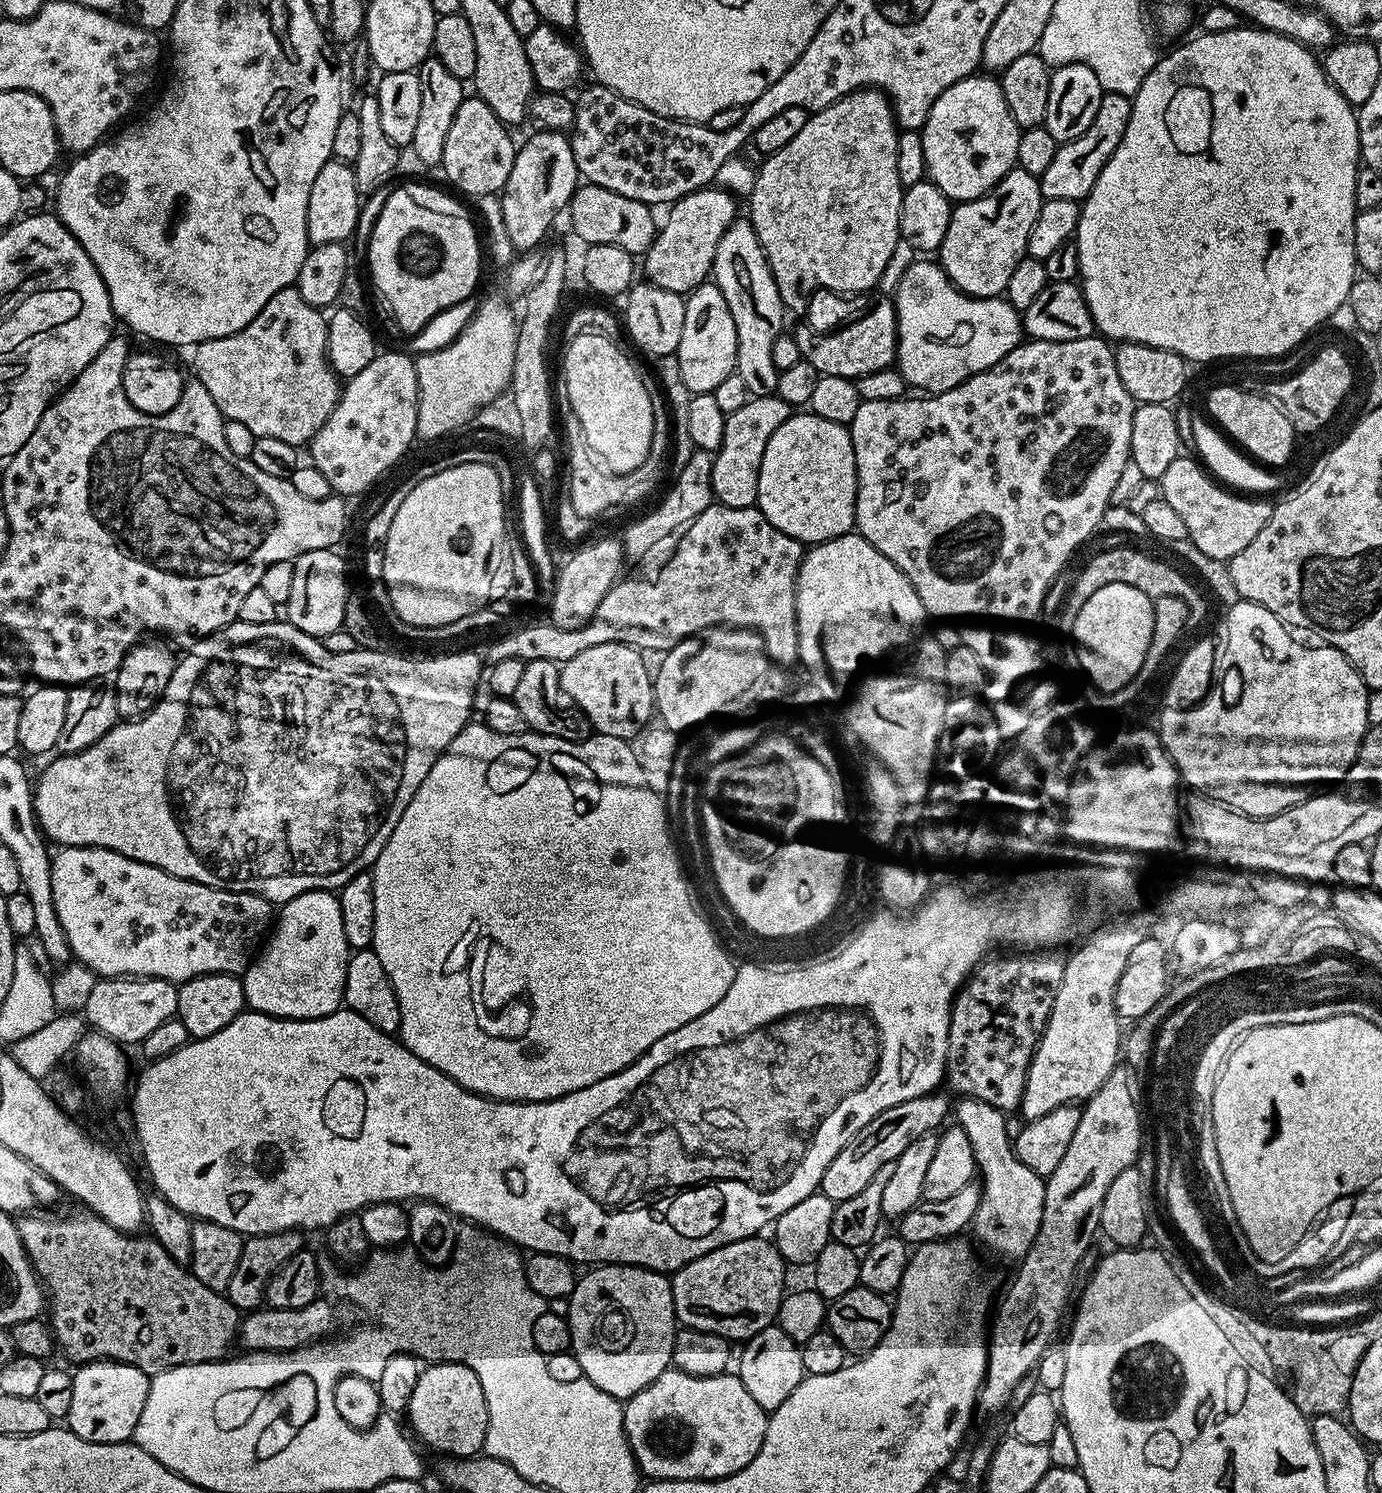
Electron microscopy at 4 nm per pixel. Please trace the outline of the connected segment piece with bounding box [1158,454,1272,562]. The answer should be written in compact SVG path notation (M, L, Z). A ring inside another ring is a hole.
M1181 454L1174 462L1170 462L1166 474L1158 482L1159 495L1170 502L1182 522L1186 522L1188 539L1194 546L1198 546L1198 550L1202 550L1202 554L1215 560L1230 561L1234 554L1238 554L1238 550L1243 550L1258 535L1262 526L1266 526L1272 513L1272 504L1264 501L1267 500L1264 498L1245 498L1221 486L1193 460L1187 454Z

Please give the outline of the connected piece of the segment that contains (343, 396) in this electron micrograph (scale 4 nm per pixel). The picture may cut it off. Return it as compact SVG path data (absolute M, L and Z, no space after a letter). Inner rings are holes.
M377 351L366 370L347 377L330 418L310 442L312 467L322 470L333 493L341 497L366 491L407 454L412 440L417 439L420 391L415 359L405 352Z

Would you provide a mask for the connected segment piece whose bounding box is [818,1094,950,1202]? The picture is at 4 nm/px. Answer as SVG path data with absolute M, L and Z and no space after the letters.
M940 1095L910 1098L910 1102L890 1106L890 1110L882 1110L878 1118L866 1122L866 1126L862 1126L862 1130L854 1134L852 1141L838 1150L834 1162L826 1166L826 1174L822 1174L820 1179L820 1193L833 1202L854 1198L854 1194L861 1192L870 1183L870 1178L878 1174L881 1166L895 1164L902 1150L910 1146L910 1142L918 1142L918 1138L935 1133L945 1123L943 1120L950 1116L950 1104L948 1108L947 1098Z

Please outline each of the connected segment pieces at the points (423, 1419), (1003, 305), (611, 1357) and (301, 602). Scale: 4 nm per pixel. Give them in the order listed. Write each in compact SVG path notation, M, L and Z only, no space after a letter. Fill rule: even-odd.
M429 1363L421 1371L410 1396L406 1409L408 1424L416 1431L416 1436L428 1448L436 1452L444 1452L448 1458L472 1458L483 1449L486 1430L488 1429L488 1407L486 1406L486 1394L482 1394L482 1382L478 1382L478 1374L470 1370L465 1364L437 1364Z
M920 258L900 276L896 284L896 321L898 322L898 346L895 367L902 374L905 385L921 388L924 394L935 394L956 388L969 376L990 370L1010 350L1022 342L1022 316L1016 307L1000 296L967 296L959 292L939 263Z
M601 1264L589 1267L585 1272L588 1273L577 1279L576 1285L572 1288L572 1295L566 1300L566 1305L568 1304L566 1315L572 1335L570 1350L578 1358L578 1363L581 1364L584 1371L585 1380L590 1381L594 1386L598 1386L598 1390L606 1390L606 1394L610 1394L614 1399L627 1402L631 1396L638 1394L638 1390L646 1390L646 1386L650 1386L650 1382L654 1382L658 1378L658 1374L662 1374L672 1364L672 1348L676 1345L678 1331L678 1321L672 1301L672 1282L663 1272L652 1272L649 1268L637 1268L635 1264Z
M331 548L310 550L297 556L294 561L294 586L286 605L286 620L298 630L317 638L341 631L344 626L350 589L348 580L344 577L344 560L338 553Z

